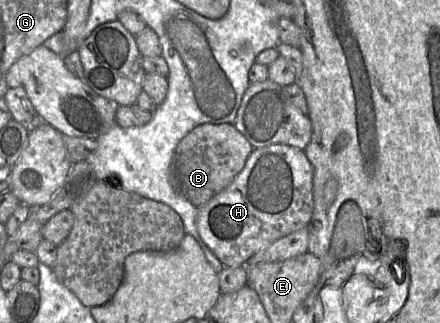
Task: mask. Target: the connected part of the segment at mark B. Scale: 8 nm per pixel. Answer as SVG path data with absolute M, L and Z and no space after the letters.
M202 124L178 143L173 162L175 185L187 200L199 208L223 191L243 169L254 147L234 124Z

